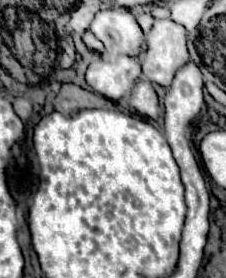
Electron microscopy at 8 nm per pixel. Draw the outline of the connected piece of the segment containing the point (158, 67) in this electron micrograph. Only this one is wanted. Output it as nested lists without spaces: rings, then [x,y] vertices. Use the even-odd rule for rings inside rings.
[[[155,19],[147,33],[147,53],[141,59],[143,77],[167,89],[183,63],[189,63],[185,29],[171,19]]]

